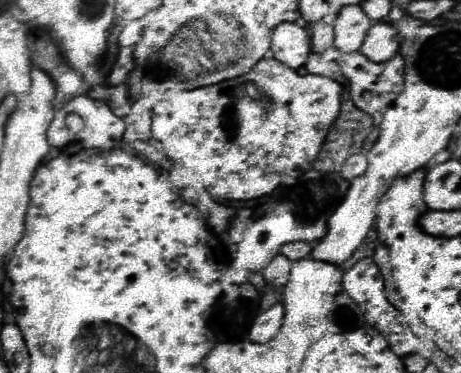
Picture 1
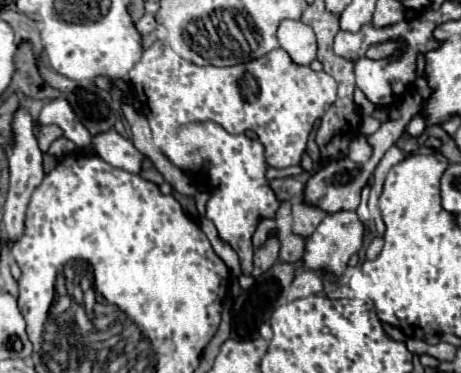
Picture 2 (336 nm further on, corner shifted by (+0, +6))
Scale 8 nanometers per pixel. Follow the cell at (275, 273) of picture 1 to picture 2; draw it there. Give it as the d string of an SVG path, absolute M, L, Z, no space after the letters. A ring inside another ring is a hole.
M290 234L288 238L284 238L280 242L280 260L284 260L284 262L300 260L304 254L304 246L306 246L306 238L302 238L298 234Z

